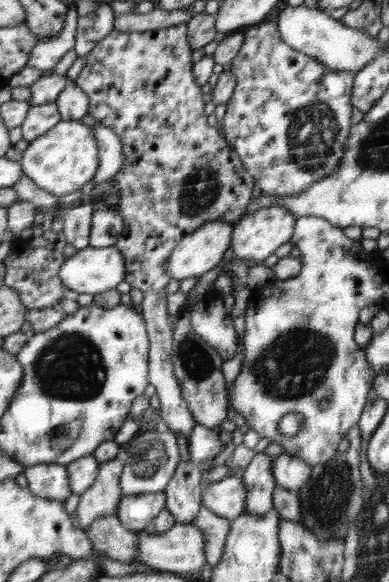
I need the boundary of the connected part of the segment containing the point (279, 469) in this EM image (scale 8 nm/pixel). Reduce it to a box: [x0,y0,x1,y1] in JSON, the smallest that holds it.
[273,453,311,490]

